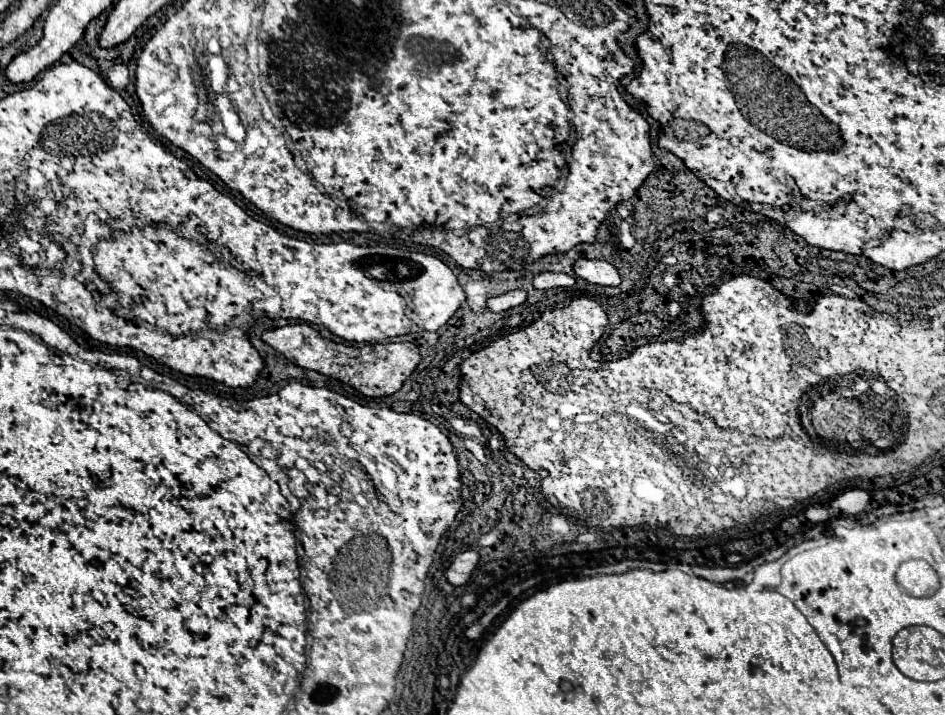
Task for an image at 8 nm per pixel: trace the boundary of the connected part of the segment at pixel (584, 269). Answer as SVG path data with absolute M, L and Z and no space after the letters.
M577 259L573 263L573 271L577 277L595 283L595 285L611 285L617 287L621 283L617 269L607 261L591 261L591 259Z

